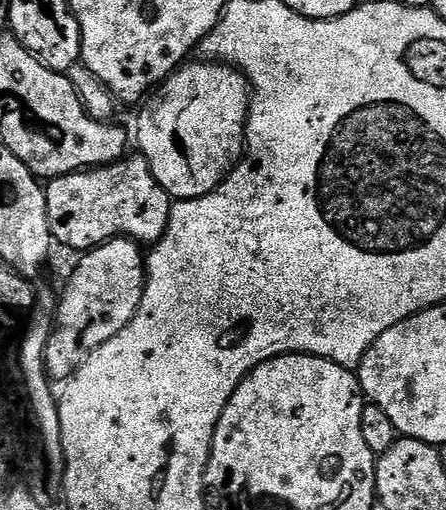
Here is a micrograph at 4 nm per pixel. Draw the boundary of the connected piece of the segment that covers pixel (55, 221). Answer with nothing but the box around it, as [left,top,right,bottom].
[45,154,173,253]

